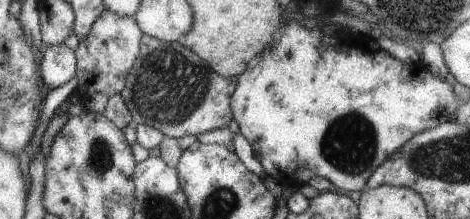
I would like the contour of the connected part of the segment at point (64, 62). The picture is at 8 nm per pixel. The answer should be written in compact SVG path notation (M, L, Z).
M65 43L46 45L39 64L39 76L50 90L57 89L75 75L76 60Z

